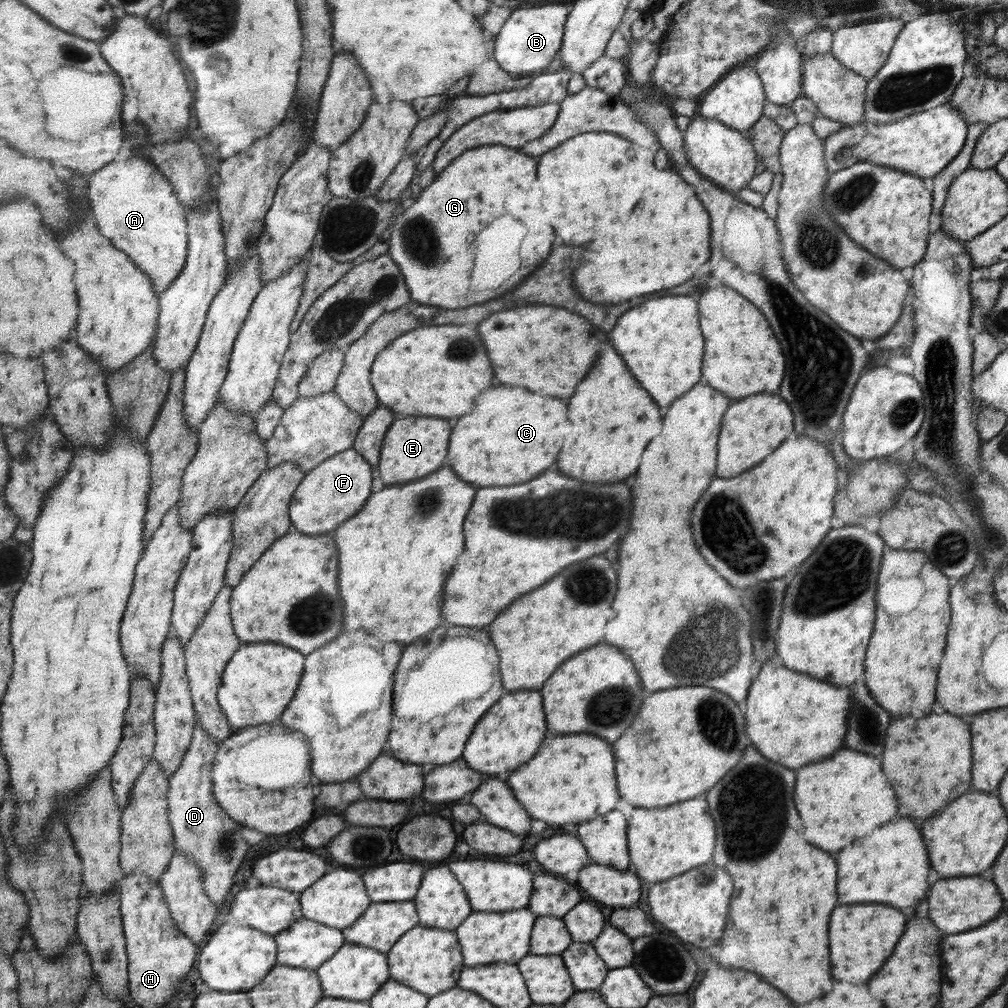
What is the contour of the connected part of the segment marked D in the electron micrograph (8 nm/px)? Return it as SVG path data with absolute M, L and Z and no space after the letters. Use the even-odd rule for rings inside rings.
M196 719L191 747L185 753L179 769L171 776L168 792L168 816L176 837L176 851L183 851L191 859L195 859L197 865L205 871L205 891L217 906L227 900L235 874L249 852L249 844L241 836L243 826L229 818L214 792L211 774L220 745L201 725L201 721Z

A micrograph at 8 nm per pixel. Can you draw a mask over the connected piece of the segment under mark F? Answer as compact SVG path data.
M357 449L340 452L310 470L294 493L290 507L293 528L307 535L336 531L367 504L373 494L373 467Z

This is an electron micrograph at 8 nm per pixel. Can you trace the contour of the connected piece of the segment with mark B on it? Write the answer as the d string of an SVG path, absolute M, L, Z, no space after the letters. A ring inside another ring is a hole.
M549 4L544 7L515 9L495 39L494 56L500 68L519 77L540 74L549 69L563 47L565 27L571 8Z

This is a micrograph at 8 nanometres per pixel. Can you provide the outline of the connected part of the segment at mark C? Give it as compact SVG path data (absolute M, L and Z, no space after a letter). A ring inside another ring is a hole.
M493 386L473 402L473 412L461 416L453 428L449 462L457 476L483 488L529 482L557 462L557 442L565 438L567 426L563 400L535 394L523 386Z

